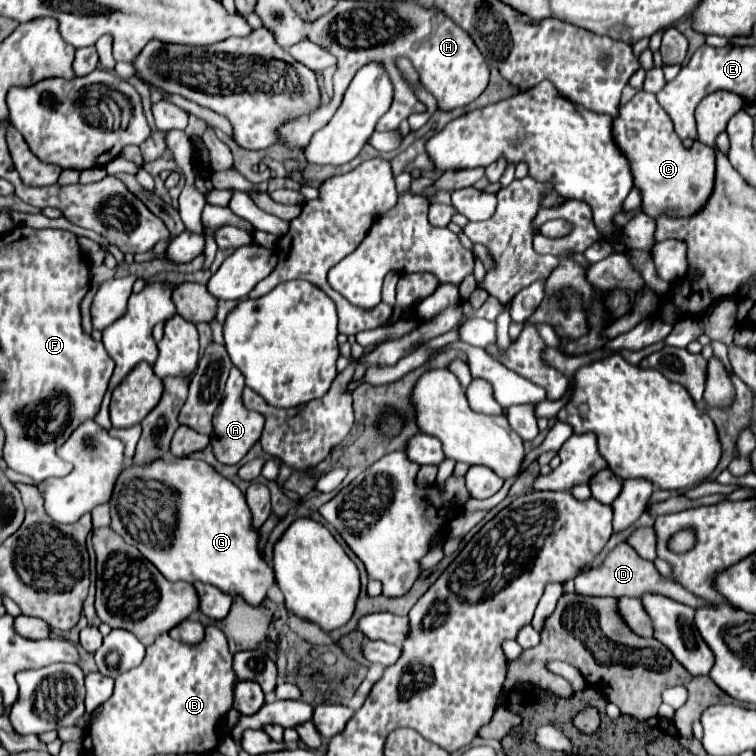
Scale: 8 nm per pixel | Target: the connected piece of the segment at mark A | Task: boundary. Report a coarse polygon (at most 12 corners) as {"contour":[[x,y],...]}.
{"contour":[[233,366],[211,432],[221,464],[239,464],[261,438],[259,412],[241,398]]}

